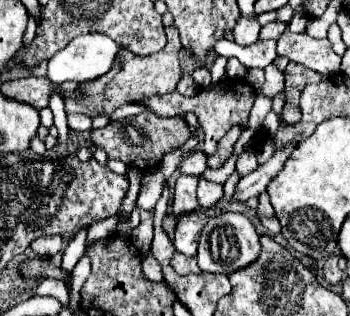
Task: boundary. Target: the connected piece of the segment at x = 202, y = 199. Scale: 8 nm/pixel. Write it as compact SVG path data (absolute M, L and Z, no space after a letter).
M201 180L199 188L197 188L197 200L201 208L209 208L211 204L215 204L219 198L223 196L223 186L217 182L209 182L209 180Z

